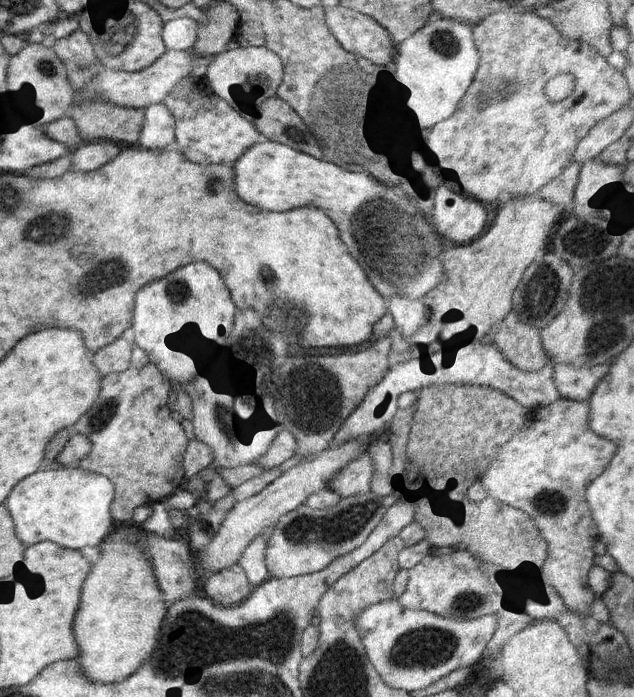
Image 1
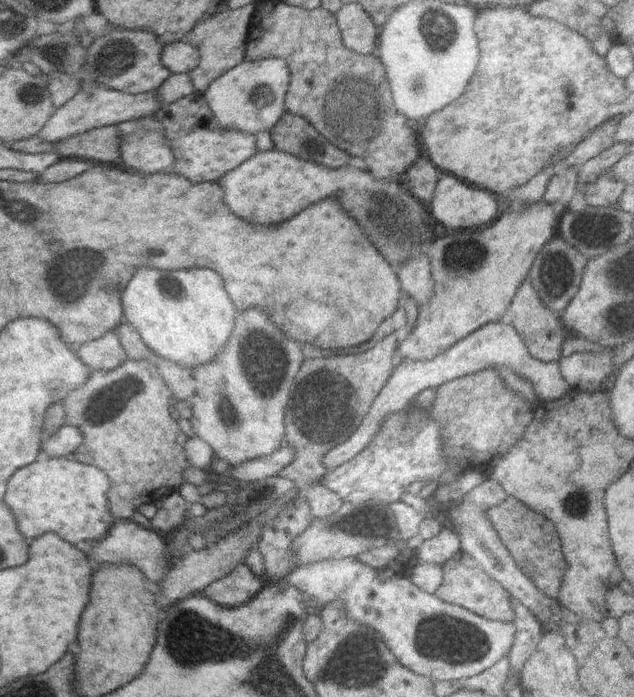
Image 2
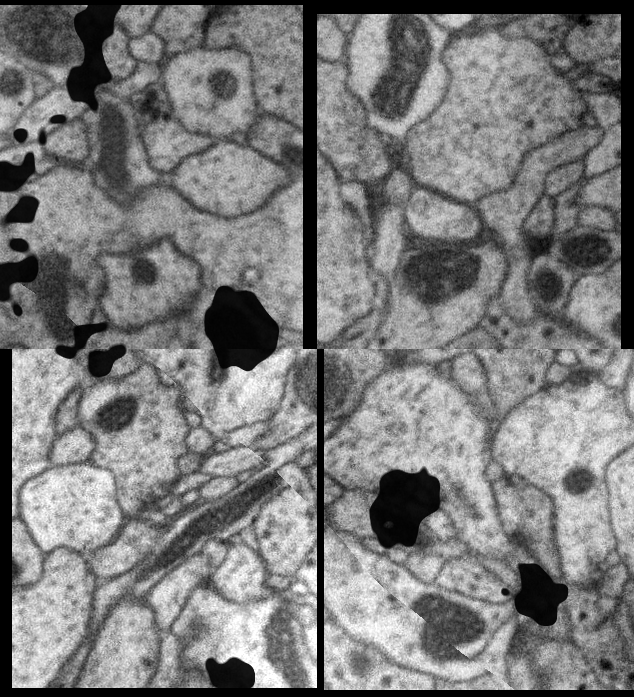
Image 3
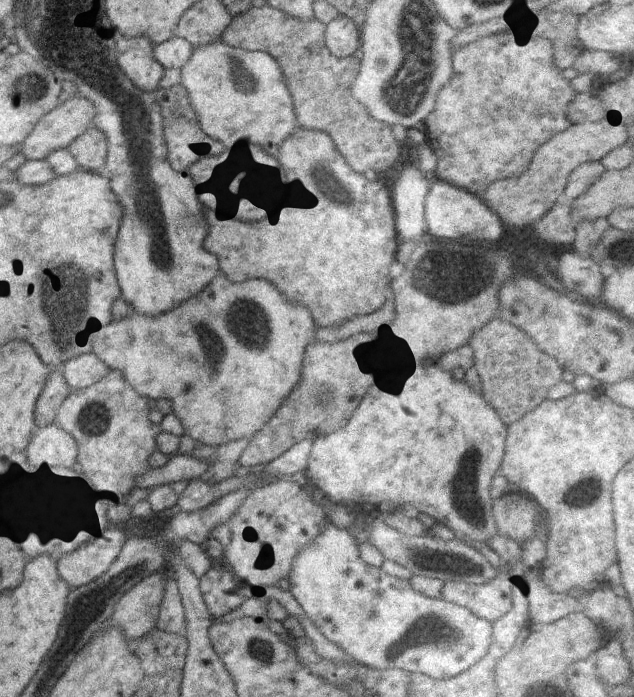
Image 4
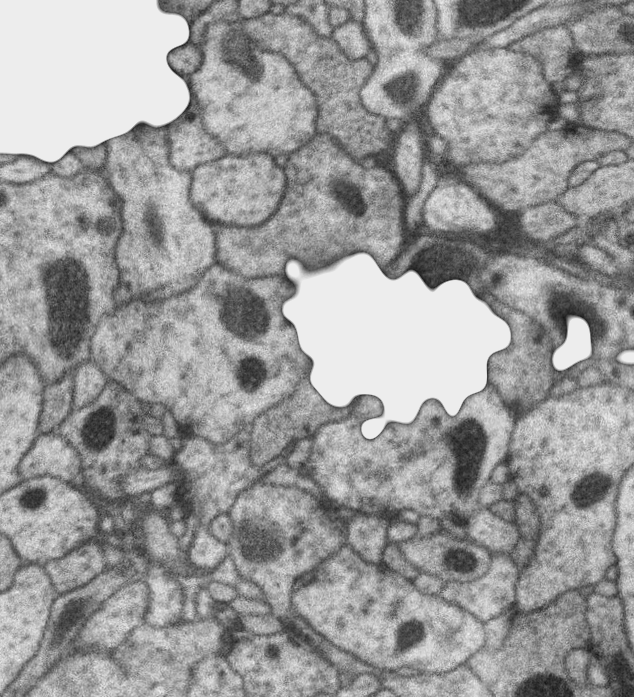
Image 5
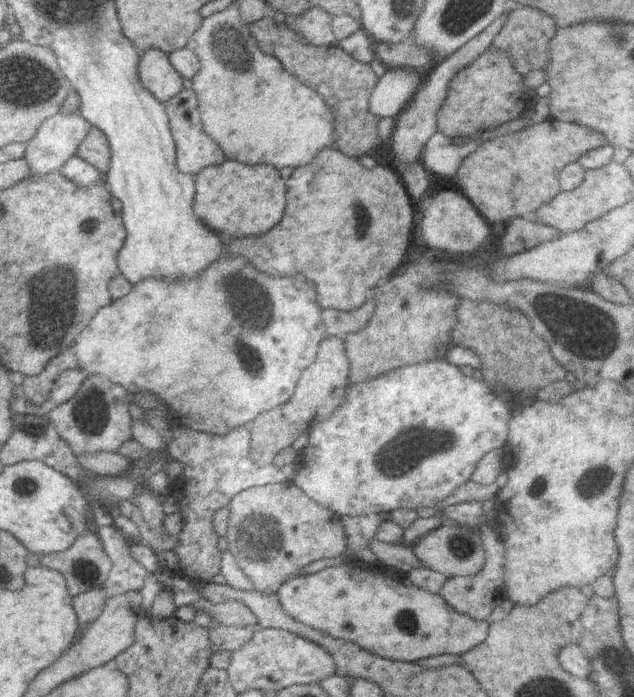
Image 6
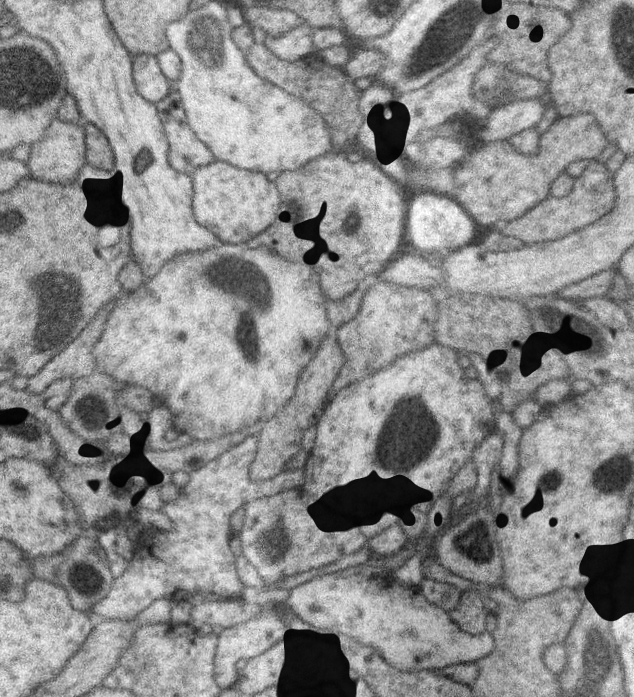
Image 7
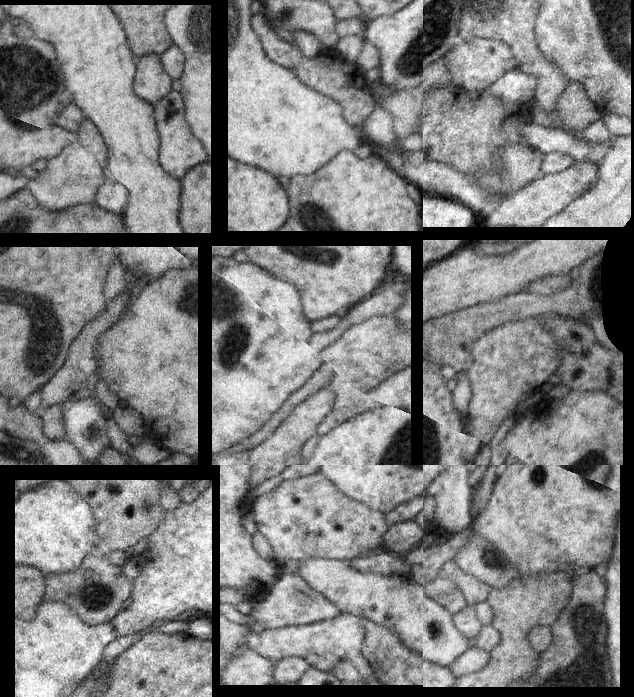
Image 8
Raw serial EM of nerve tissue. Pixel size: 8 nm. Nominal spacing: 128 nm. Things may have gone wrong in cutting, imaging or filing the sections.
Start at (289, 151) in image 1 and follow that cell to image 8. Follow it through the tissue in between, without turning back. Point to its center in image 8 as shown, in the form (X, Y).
(234, 203)

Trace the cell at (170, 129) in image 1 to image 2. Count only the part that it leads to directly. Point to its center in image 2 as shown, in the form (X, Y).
(145, 152)

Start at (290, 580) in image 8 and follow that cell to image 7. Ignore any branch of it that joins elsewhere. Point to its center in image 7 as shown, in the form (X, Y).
(246, 641)

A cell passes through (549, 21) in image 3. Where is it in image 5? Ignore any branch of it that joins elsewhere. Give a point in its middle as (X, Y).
(560, 60)

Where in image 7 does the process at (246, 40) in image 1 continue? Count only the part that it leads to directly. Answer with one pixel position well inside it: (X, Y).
(328, 91)

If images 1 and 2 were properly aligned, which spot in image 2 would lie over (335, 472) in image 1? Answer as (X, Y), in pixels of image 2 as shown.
(346, 473)

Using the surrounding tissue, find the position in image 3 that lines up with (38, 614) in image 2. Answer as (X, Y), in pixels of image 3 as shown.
(53, 629)

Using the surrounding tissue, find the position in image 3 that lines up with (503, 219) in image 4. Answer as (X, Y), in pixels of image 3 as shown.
(482, 226)

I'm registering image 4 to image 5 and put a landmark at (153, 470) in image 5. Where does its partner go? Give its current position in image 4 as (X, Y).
(152, 462)

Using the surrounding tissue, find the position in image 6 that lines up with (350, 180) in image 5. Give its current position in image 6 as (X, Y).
(352, 186)

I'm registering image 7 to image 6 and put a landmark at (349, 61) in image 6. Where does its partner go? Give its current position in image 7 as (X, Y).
(328, 69)

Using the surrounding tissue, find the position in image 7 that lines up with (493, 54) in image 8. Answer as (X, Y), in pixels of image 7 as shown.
(510, 74)

